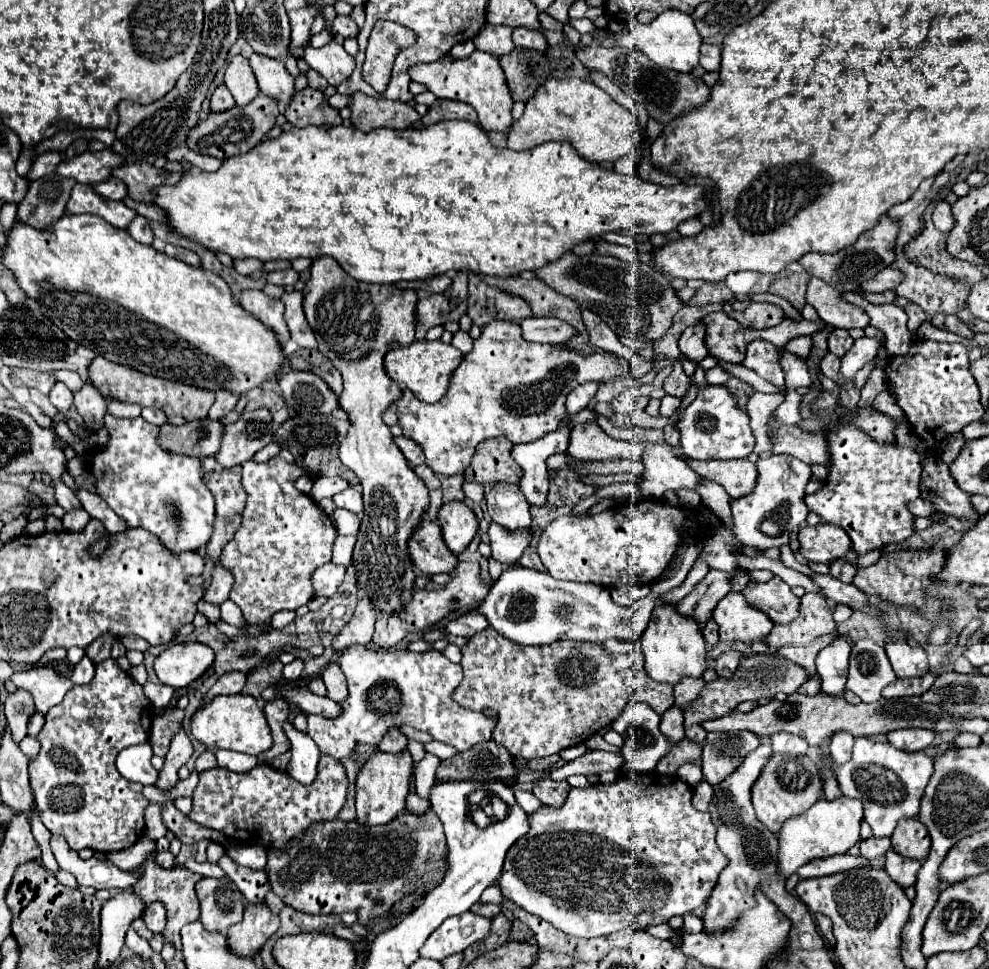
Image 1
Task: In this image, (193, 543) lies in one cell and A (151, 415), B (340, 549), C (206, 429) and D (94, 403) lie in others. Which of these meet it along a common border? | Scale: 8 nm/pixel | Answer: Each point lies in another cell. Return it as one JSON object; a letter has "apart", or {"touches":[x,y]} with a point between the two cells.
{"A":{"touches":[149,421]},"B":"apart","C":{"touches":[174,451]},"D":{"touches":[102,420]}}

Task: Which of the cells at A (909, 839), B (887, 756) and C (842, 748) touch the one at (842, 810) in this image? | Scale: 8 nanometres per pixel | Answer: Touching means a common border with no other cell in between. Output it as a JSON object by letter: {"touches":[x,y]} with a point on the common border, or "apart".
{"A":"apart","B":{"touches":[856,799]},"C":"apart"}

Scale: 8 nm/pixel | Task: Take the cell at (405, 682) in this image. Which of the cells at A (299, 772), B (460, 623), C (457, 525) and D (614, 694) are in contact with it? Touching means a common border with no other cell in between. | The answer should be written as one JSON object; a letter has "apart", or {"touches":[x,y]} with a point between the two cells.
{"A":{"touches":[314,743]},"B":"apart","C":"apart","D":{"touches":[454,689]}}

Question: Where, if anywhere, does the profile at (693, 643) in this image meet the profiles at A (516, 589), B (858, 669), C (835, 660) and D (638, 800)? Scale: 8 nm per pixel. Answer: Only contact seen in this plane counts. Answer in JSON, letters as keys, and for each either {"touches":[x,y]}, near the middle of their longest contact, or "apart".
{"A":{"touches":[646,624]},"B":"apart","C":"apart","D":"apart"}

